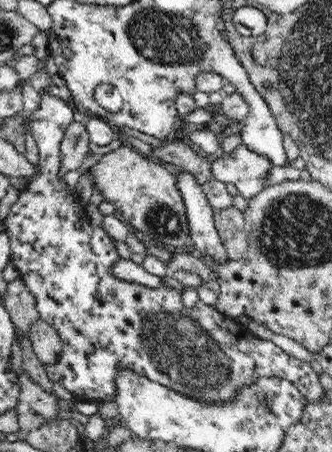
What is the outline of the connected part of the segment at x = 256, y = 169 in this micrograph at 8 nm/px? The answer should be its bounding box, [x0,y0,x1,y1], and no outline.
[210,143,274,200]

